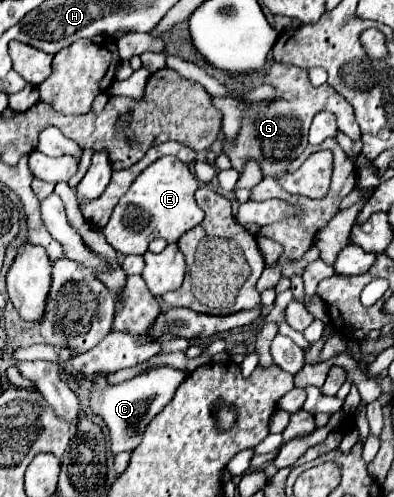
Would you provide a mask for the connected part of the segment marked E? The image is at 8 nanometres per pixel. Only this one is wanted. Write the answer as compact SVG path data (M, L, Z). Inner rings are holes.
M172 155L160 157L136 177L128 193L116 205L108 225L104 227L106 241L114 247L114 251L120 251L124 255L144 255L148 243L156 237L162 237L168 243L176 243L180 235L184 235L204 219L204 211L194 199L196 189L198 181L186 163Z

